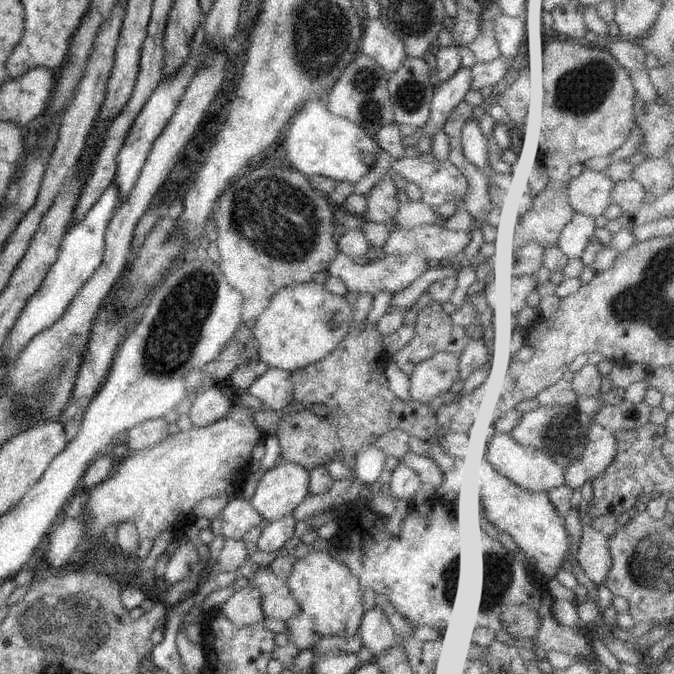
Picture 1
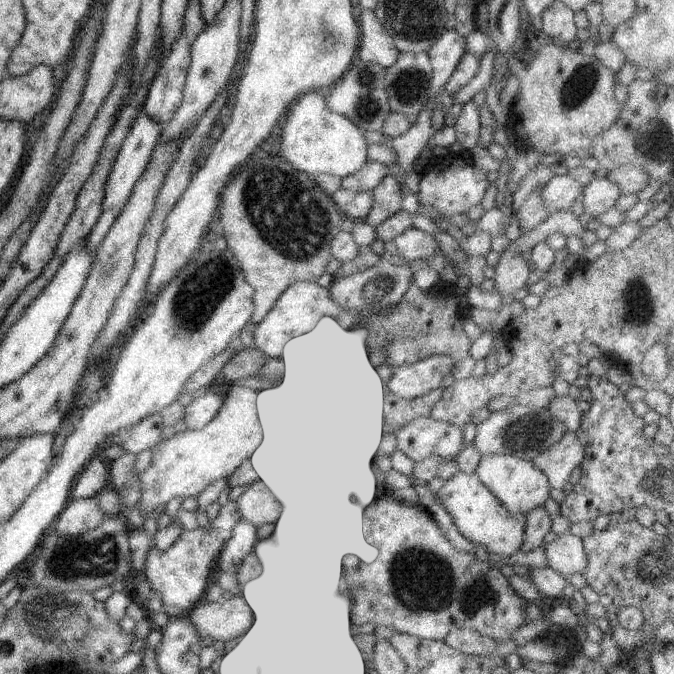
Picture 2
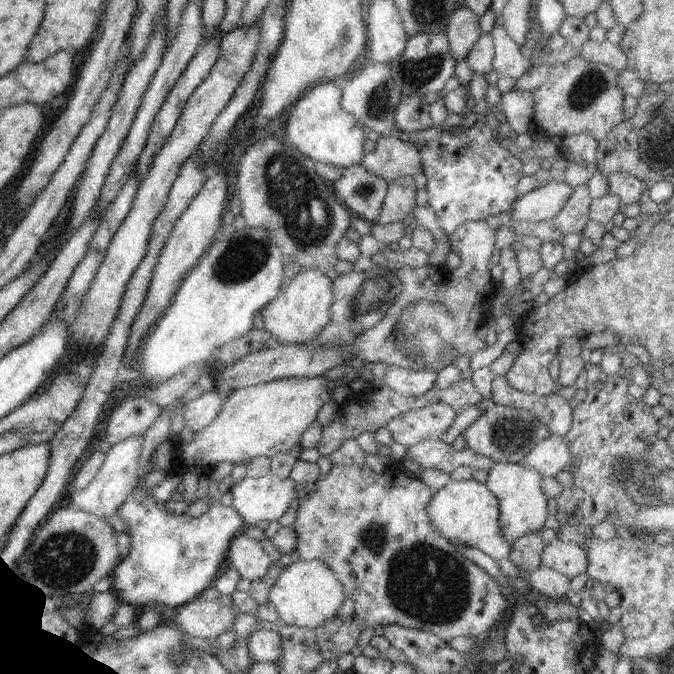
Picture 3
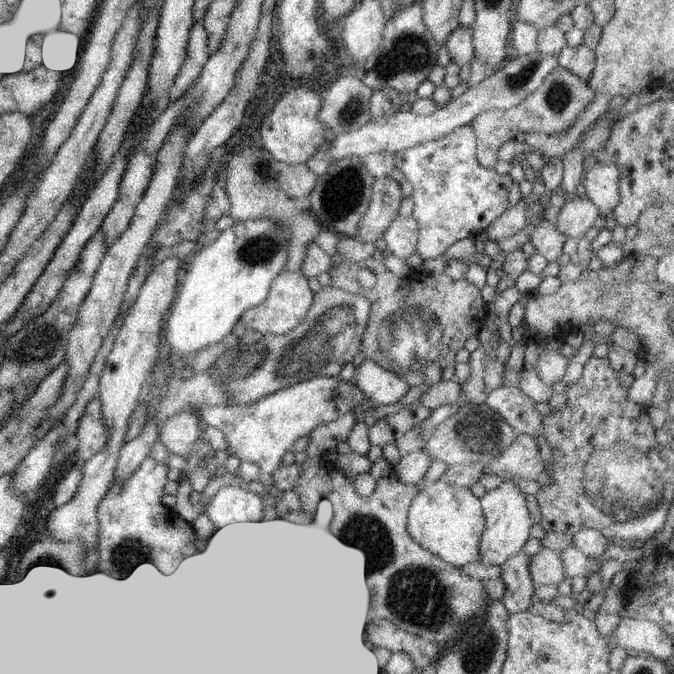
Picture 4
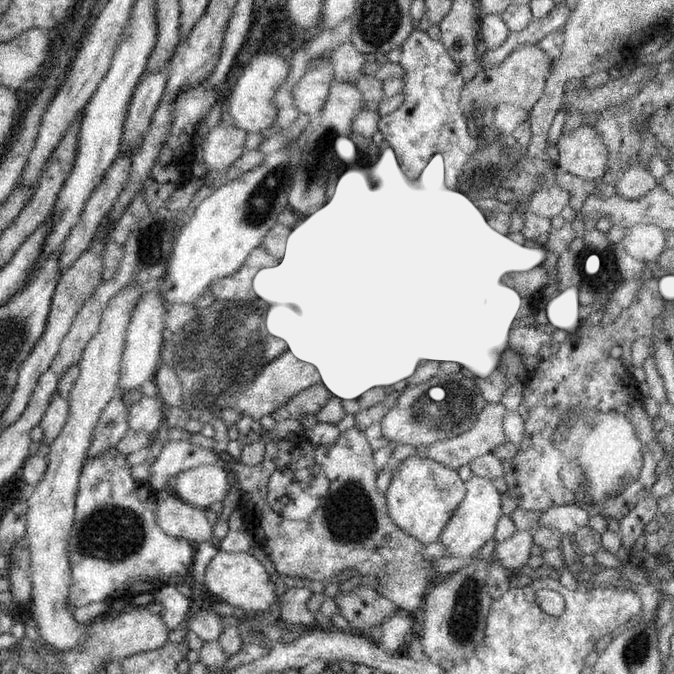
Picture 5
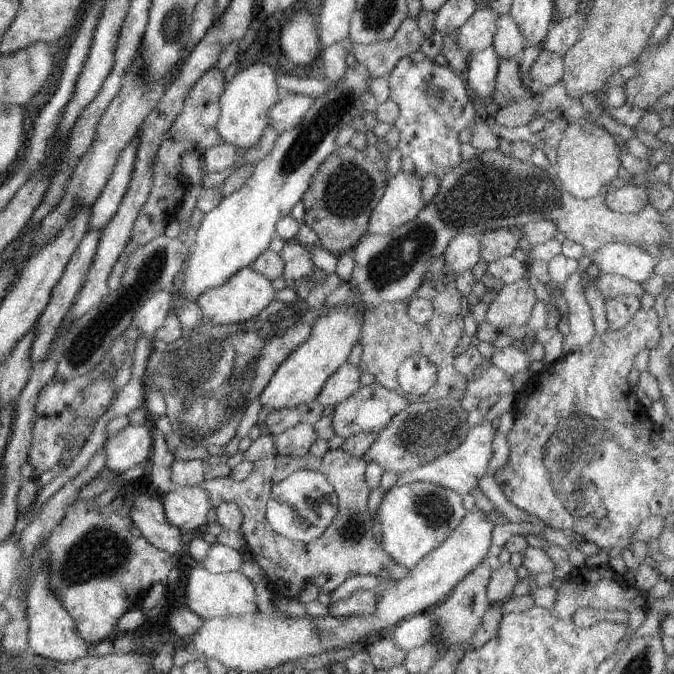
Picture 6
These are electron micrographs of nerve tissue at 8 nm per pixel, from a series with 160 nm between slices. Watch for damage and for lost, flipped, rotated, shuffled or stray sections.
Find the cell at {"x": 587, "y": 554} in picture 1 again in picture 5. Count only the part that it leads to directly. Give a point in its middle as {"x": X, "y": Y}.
{"x": 515, "y": 554}

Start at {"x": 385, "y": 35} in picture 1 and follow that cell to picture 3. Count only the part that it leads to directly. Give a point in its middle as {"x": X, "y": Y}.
{"x": 387, "y": 36}

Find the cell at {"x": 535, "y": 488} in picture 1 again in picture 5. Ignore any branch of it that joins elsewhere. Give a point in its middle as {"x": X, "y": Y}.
{"x": 473, "y": 523}

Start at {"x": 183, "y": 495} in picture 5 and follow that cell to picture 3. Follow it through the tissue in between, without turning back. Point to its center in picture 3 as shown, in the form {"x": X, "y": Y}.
{"x": 266, "y": 499}

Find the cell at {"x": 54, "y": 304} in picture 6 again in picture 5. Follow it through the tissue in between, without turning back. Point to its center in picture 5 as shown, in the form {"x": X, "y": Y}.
{"x": 100, "y": 205}

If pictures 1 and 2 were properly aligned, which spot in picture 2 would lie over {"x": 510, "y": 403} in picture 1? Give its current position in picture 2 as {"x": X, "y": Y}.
{"x": 504, "y": 402}

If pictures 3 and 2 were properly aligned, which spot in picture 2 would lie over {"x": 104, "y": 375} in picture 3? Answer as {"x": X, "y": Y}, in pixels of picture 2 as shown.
{"x": 89, "y": 385}

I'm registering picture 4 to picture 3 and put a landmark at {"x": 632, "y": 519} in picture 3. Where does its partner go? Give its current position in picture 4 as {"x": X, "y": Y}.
{"x": 628, "y": 523}

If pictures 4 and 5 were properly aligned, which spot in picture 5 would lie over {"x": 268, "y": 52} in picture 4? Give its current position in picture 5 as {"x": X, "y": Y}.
{"x": 251, "y": 27}

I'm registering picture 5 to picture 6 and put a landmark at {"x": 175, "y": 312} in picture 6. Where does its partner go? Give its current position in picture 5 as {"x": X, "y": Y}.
{"x": 169, "y": 293}

